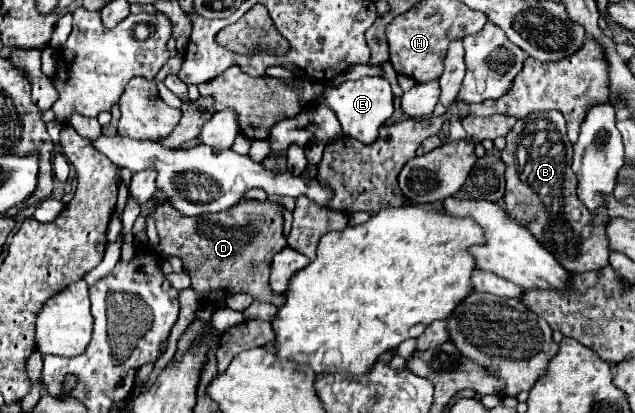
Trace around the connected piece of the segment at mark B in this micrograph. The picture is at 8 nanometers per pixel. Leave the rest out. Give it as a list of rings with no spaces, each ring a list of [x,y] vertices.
[[[557,110],[533,112],[533,116],[517,120],[505,138],[507,146],[501,152],[507,164],[503,204],[509,216],[527,228],[565,270],[589,272],[603,268],[609,262],[607,236],[603,232],[603,222],[607,224],[609,216],[605,208],[589,212],[577,196],[577,178],[571,170],[573,144],[569,144],[563,114]]]

